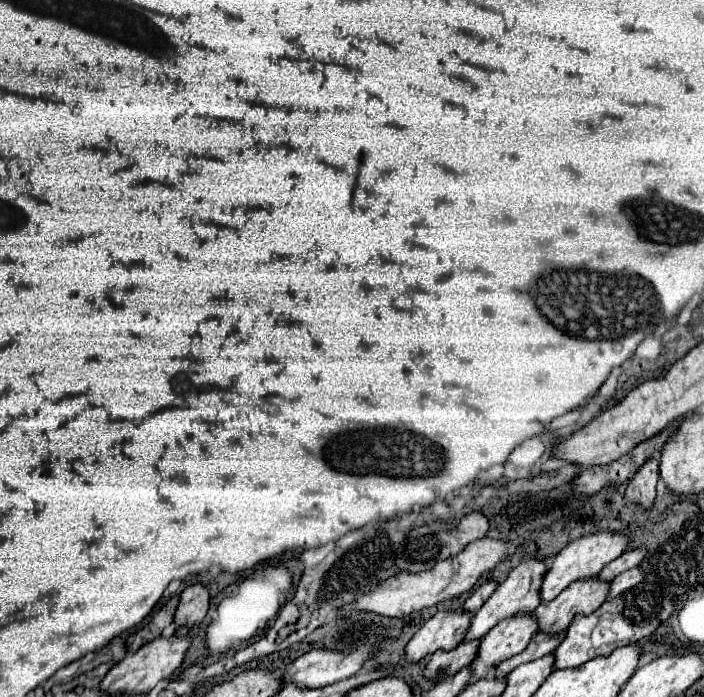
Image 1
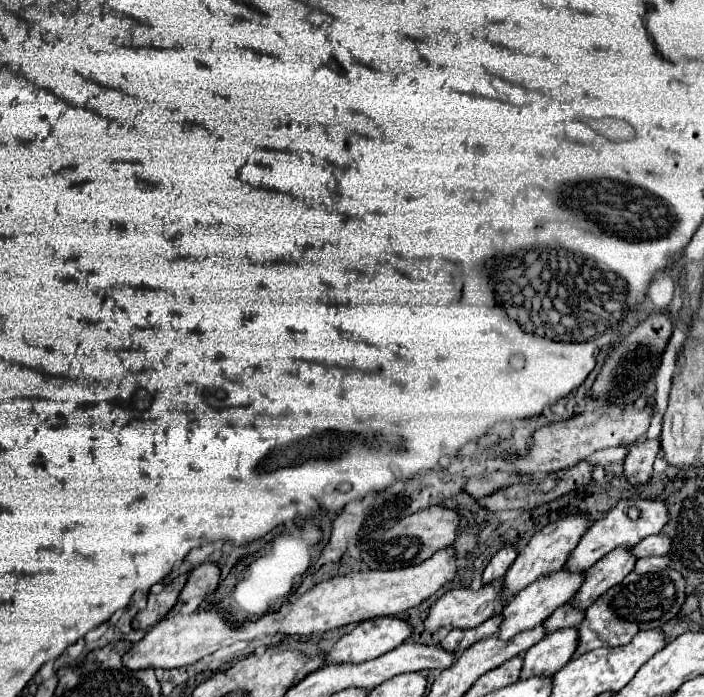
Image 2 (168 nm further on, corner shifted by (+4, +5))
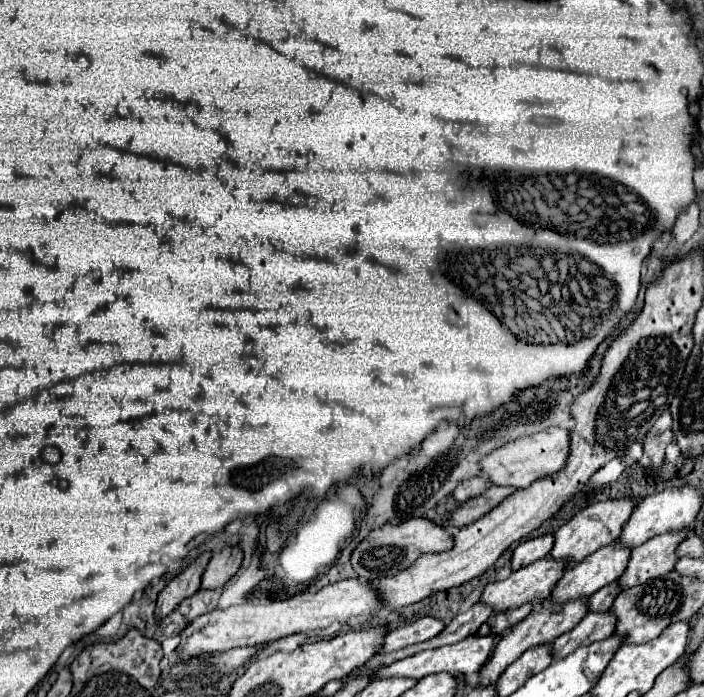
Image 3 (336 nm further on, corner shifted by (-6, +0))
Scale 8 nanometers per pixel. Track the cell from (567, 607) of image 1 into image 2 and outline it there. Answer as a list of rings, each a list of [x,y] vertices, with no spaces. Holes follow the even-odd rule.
[[[628,547],[610,551],[584,571],[584,581],[570,599],[570,605],[574,609],[588,609],[588,605],[602,597],[612,585],[620,583],[632,571],[634,563],[636,559],[628,553]]]

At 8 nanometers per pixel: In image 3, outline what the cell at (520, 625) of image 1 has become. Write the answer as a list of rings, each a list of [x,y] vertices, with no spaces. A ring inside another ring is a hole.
[[[620,542],[598,548],[580,564],[574,564],[566,570],[564,578],[554,588],[552,600],[562,604],[578,596],[592,596],[602,586],[618,580],[624,574],[628,568],[630,552],[632,550]]]

